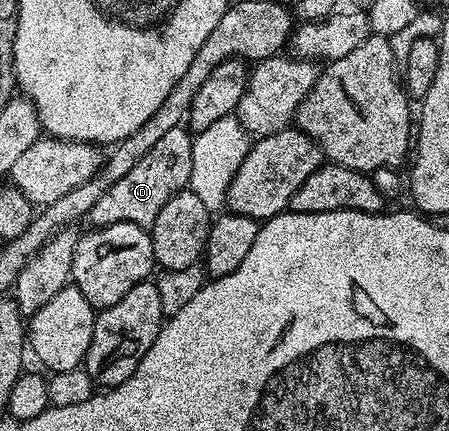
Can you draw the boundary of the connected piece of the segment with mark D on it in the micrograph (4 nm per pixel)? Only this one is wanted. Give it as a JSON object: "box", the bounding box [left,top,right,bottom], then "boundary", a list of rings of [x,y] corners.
{"box":[87,127,193,229],"boundary":[[[188,127],[172,128],[131,166],[95,206],[91,206],[87,217],[90,225],[98,228],[106,228],[119,222],[128,224],[138,224],[140,228],[148,229],[159,218],[159,210],[167,206],[167,202],[177,192],[183,192],[188,189],[189,179],[191,178],[191,150],[193,149],[193,136]]]}

